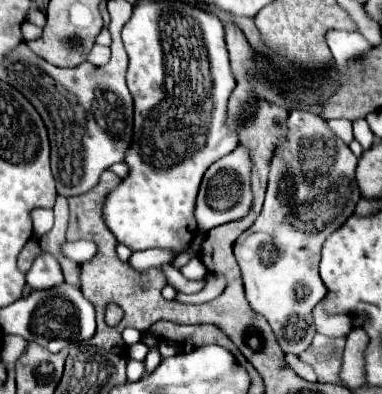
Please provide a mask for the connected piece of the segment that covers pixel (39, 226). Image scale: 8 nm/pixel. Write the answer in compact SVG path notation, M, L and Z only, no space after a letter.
M34 209L32 211L34 221L34 235L42 237L52 229L52 209Z

